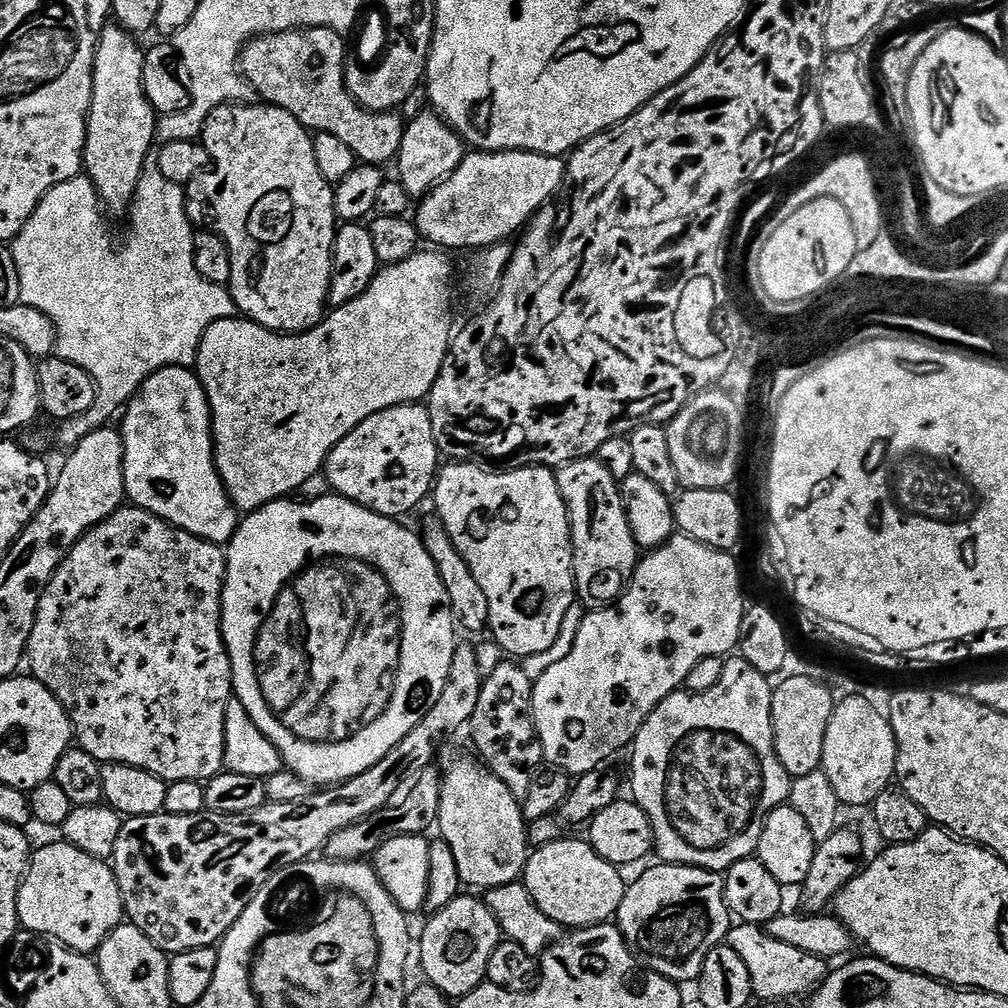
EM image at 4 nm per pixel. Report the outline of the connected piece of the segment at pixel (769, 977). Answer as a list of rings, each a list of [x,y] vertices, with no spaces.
[[[733,923],[729,927],[726,942],[742,958],[742,963],[750,974],[752,994],[759,1000],[788,1000],[791,996],[807,997],[809,993],[824,983],[830,971],[829,961],[821,956],[806,954],[806,950],[797,950],[795,946],[786,946],[778,942],[761,925]]]

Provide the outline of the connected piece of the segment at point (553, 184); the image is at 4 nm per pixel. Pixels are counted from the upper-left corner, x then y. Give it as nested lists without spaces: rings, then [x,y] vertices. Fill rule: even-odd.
[[[530,151],[467,153],[458,170],[442,183],[437,184],[427,196],[423,197],[414,212],[414,223],[421,239],[434,243],[435,247],[449,250],[479,250],[498,244],[512,232],[519,233],[530,221],[530,217],[563,189],[567,179],[567,161],[559,156],[540,155]]]

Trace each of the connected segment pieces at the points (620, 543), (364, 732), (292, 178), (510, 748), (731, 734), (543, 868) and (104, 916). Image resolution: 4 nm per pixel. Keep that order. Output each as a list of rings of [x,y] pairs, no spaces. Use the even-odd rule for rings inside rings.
[[[595,458],[561,464],[555,469],[555,473],[558,490],[568,507],[568,521],[572,527],[572,569],[576,575],[579,603],[585,606],[611,606],[623,596],[638,563],[638,549],[630,530],[630,522],[626,518],[620,485],[614,474],[610,474],[610,470],[606,470],[606,466],[602,466],[602,462]]]
[[[335,494],[300,504],[294,501],[292,498],[275,500],[257,512],[247,513],[237,523],[236,535],[226,548],[228,575],[220,603],[220,616],[230,616],[230,634],[224,636],[224,644],[232,660],[235,699],[246,706],[250,718],[254,718],[254,726],[258,726],[258,730],[262,730],[262,734],[266,734],[266,738],[270,738],[272,745],[278,749],[287,771],[302,777],[309,786],[339,786],[350,778],[358,778],[358,774],[366,774],[370,766],[378,766],[378,762],[382,762],[382,758],[386,758],[386,754],[390,754],[390,750],[394,750],[394,746],[398,746],[398,742],[402,742],[402,738],[406,738],[406,734],[410,734],[410,730],[414,730],[426,714],[430,714],[434,702],[442,698],[442,690],[446,690],[446,682],[450,678],[450,662],[454,662],[458,625],[450,606],[450,594],[446,594],[446,586],[442,586],[442,574],[438,574],[434,558],[430,558],[423,539],[417,533],[415,536],[410,529],[403,528],[399,519],[371,512],[345,496]],[[315,560],[324,561],[300,572]]]
[[[263,102],[223,104],[221,108],[215,108],[204,122],[202,143],[204,149],[208,151],[210,167],[202,174],[195,176],[186,185],[184,205],[188,211],[188,219],[192,221],[193,225],[203,225],[207,231],[221,236],[230,250],[230,282],[227,287],[236,303],[237,313],[241,317],[253,320],[255,324],[269,328],[271,332],[281,334],[310,331],[324,319],[326,309],[329,307],[328,291],[330,290],[330,278],[332,277],[332,251],[336,245],[336,233],[338,231],[338,217],[334,206],[336,193],[333,185],[328,184],[326,178],[322,178],[322,174],[318,174],[318,161],[314,159],[313,139],[313,133],[302,127],[298,118],[294,118],[294,114],[290,114],[281,108],[275,108],[273,104]]]
[[[519,663],[499,664],[484,679],[482,694],[478,694],[478,706],[470,725],[472,744],[477,752],[475,755],[485,768],[506,782],[510,794],[514,794],[514,798],[521,802],[530,790],[534,773],[545,763],[544,751],[536,737],[536,723],[532,717],[533,683],[530,678],[526,678],[526,670]]]
[[[732,654],[725,659],[722,678],[710,690],[705,692],[691,693],[687,690],[677,690],[671,692],[657,708],[646,718],[642,730],[638,730],[636,739],[630,745],[632,752],[632,792],[631,799],[650,818],[652,827],[652,843],[654,852],[663,863],[666,864],[688,864],[692,868],[706,868],[710,872],[719,872],[721,874],[728,871],[734,862],[747,860],[760,847],[762,830],[764,823],[774,809],[781,807],[789,799],[793,777],[778,762],[778,754],[774,750],[774,730],[772,729],[772,690],[773,685],[769,677],[764,676],[750,662],[746,662],[743,656]]]
[[[565,838],[535,849],[529,855],[522,882],[542,914],[554,918],[561,929],[575,930],[607,924],[615,917],[622,906],[626,887],[626,880],[620,877],[620,872],[617,865],[598,855],[587,839]]]
[[[67,842],[37,847],[28,862],[28,872],[20,884],[18,894],[19,927],[25,932],[34,932],[41,938],[47,938],[57,944],[63,944],[74,952],[95,953],[106,937],[125,919],[122,894],[118,890],[116,875],[111,863],[99,860],[78,846]]]

